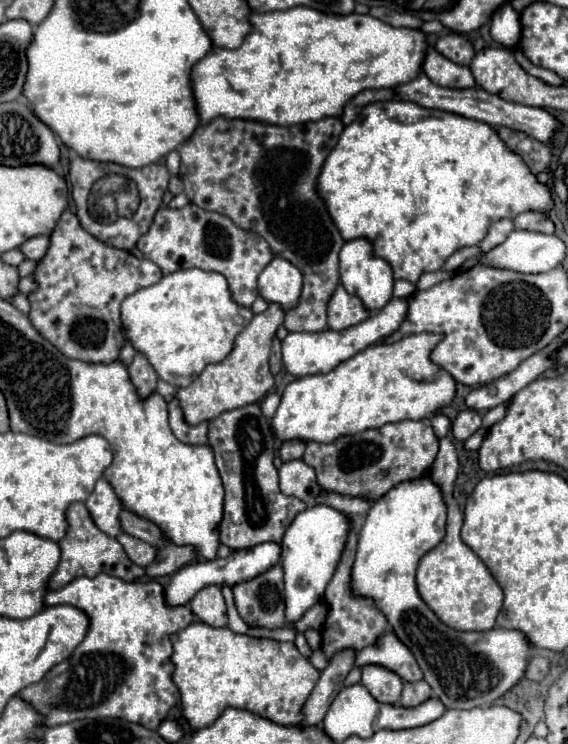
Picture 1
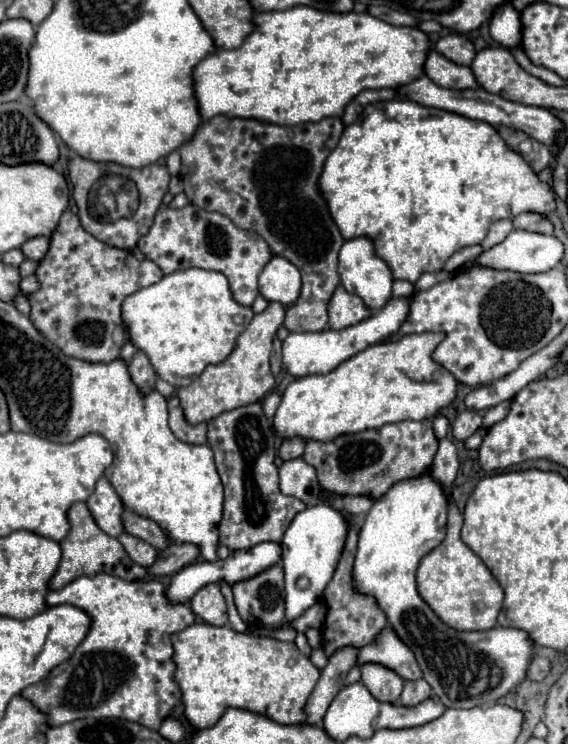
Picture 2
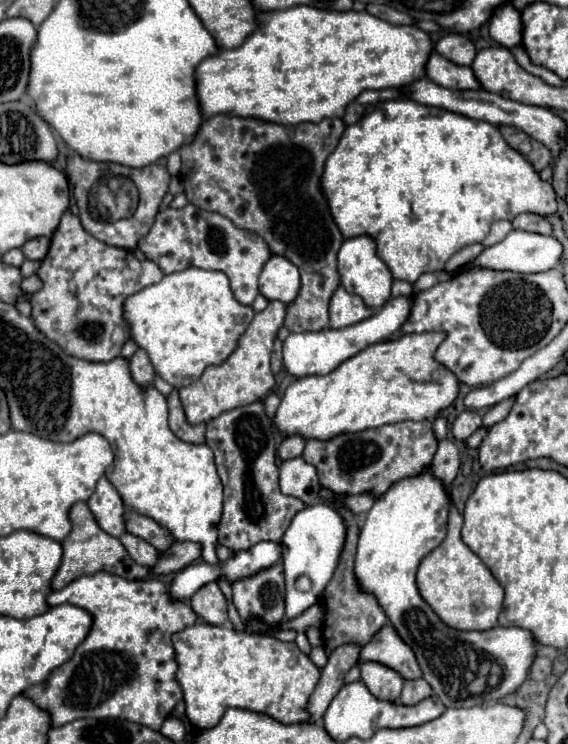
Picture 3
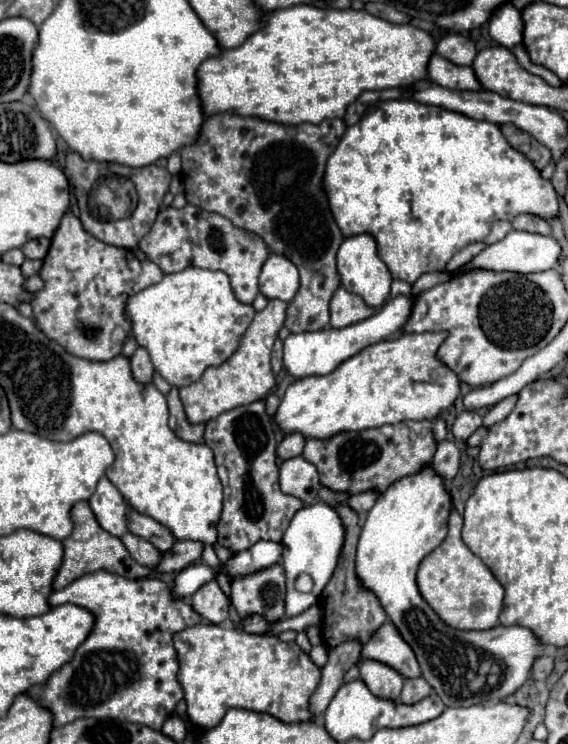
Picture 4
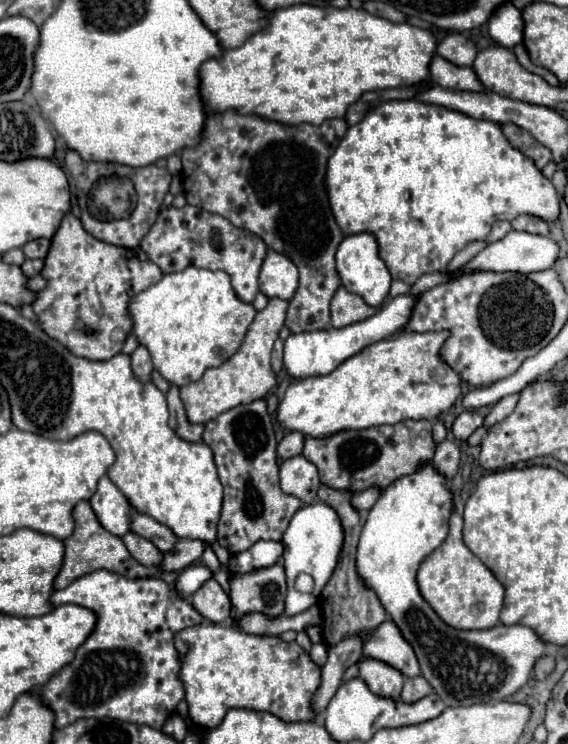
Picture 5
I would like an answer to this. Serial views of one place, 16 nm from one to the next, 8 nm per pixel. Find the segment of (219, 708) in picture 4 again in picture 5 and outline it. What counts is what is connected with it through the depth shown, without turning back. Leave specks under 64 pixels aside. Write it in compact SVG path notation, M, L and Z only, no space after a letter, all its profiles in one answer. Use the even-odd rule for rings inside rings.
M198 624L192 628L184 628L174 636L174 646L180 654L180 674L178 678L184 684L188 714L190 720L198 728L216 728L224 718L228 708L248 708L258 712L270 712L284 722L302 722L314 720L314 712L310 708L310 698L320 686L320 668L312 664L310 656L300 650L298 644L284 642L278 636L254 636L246 634L234 626L222 624Z

